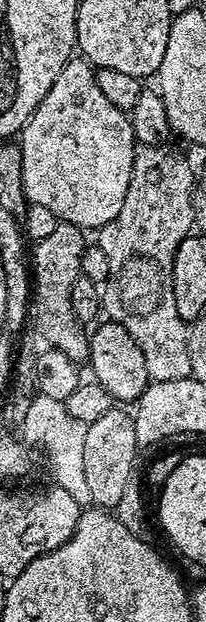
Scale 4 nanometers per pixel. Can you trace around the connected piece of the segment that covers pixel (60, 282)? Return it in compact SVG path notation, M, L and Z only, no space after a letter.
M59 223L52 235L33 242L29 250L30 276L32 288L30 291L29 324L46 333L47 346L68 355L75 363L86 363L90 359L90 338L83 322L79 321L72 307L72 283L80 276L82 268L82 250L84 248L83 230L74 225Z

